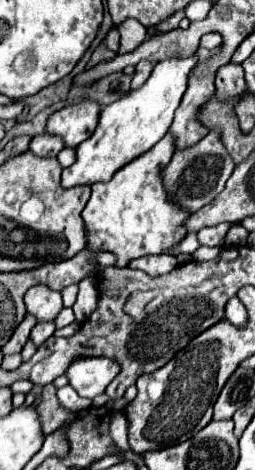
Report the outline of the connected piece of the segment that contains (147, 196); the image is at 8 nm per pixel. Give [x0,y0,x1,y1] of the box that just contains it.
[82,135,188,267]

